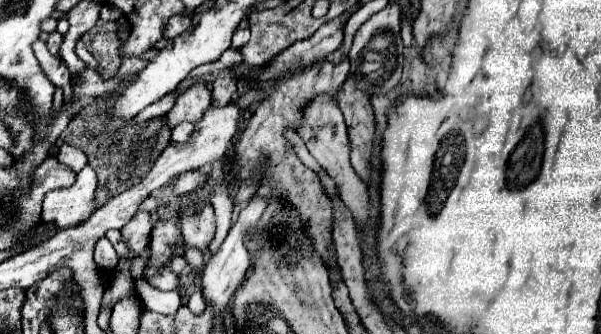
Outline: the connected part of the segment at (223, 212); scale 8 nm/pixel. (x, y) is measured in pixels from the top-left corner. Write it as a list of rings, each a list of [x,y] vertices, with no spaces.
[[[217,189],[211,195],[211,205],[215,209],[215,217],[217,217],[217,233],[215,239],[209,245],[211,255],[217,253],[217,249],[221,247],[223,239],[227,237],[227,231],[231,227],[231,209],[233,209],[233,201],[229,199],[229,195],[225,193],[225,189]]]

